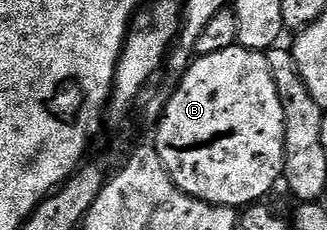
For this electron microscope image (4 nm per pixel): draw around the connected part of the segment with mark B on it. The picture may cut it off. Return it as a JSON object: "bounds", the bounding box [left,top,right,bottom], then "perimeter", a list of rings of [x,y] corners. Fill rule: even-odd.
{"bounds":[156,44,284,210],"perimeter":[[[236,44],[228,47],[228,51],[216,51],[216,55],[204,55],[190,62],[190,69],[182,77],[178,88],[170,94],[168,107],[162,113],[162,118],[157,121],[158,141],[156,148],[168,175],[174,181],[174,186],[188,195],[192,195],[201,201],[207,201],[213,205],[223,205],[229,209],[241,210],[243,207],[257,205],[274,189],[274,184],[283,180],[284,174],[284,107],[280,103],[280,95],[276,91],[276,83],[272,79],[272,67],[268,67],[268,59],[265,53],[257,53],[246,49],[243,45]]]}

